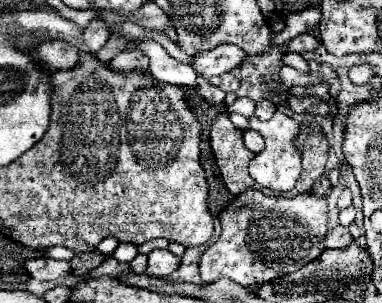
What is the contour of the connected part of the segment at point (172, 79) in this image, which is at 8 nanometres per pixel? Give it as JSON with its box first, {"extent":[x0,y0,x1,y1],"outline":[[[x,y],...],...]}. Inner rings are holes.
{"extent":[128,42,196,86],"outline":[[[142,42],[138,46],[130,46],[128,50],[140,50],[152,60],[152,76],[156,80],[168,82],[168,84],[180,84],[180,86],[196,86],[196,74],[188,64],[180,64],[174,60],[160,44],[156,42]]]}

